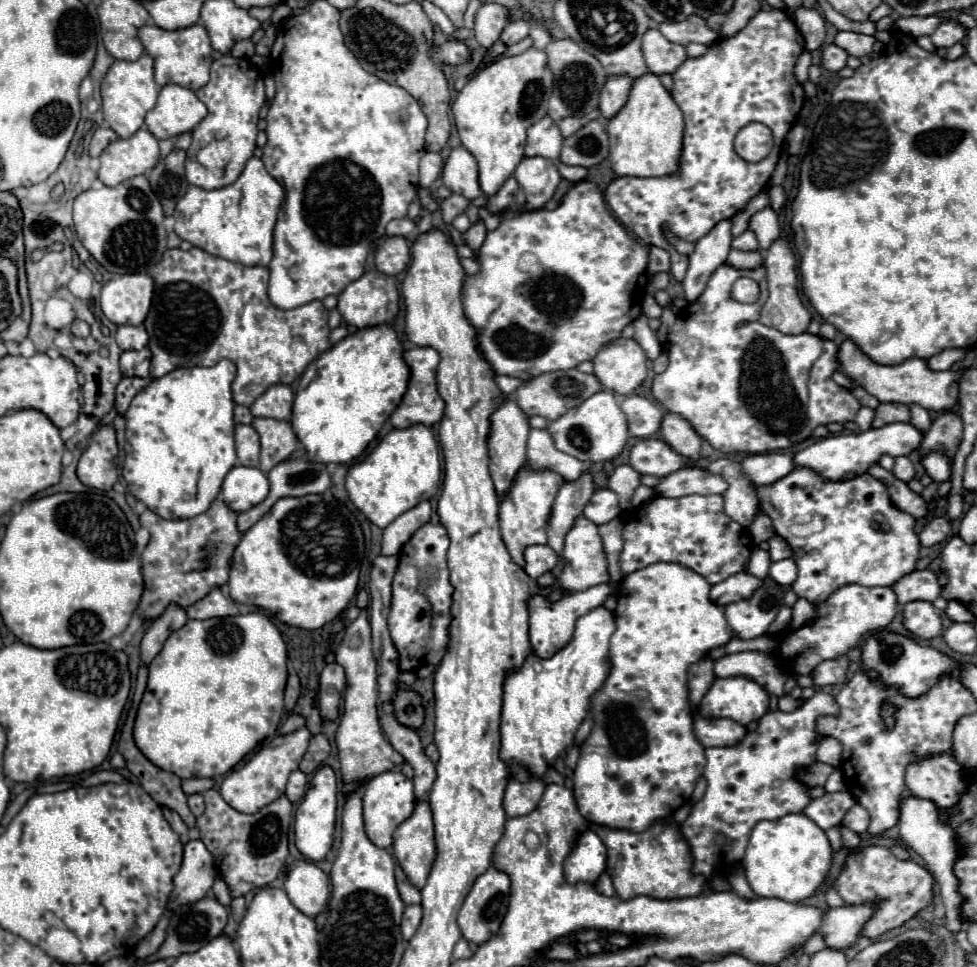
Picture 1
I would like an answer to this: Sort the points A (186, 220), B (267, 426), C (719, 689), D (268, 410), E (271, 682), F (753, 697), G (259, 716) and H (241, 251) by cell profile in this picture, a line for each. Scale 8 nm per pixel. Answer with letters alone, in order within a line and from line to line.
A H
B
C F
D
E G

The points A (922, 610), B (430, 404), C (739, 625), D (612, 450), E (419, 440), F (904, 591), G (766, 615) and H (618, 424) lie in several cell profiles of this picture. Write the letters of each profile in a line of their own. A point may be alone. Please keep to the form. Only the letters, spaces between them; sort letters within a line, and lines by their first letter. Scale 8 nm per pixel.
A
B
C G
D H
E
F

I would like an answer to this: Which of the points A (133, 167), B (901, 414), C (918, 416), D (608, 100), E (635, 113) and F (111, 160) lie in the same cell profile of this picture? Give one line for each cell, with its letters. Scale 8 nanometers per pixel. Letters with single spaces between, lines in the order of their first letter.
A F
B
C
D
E

